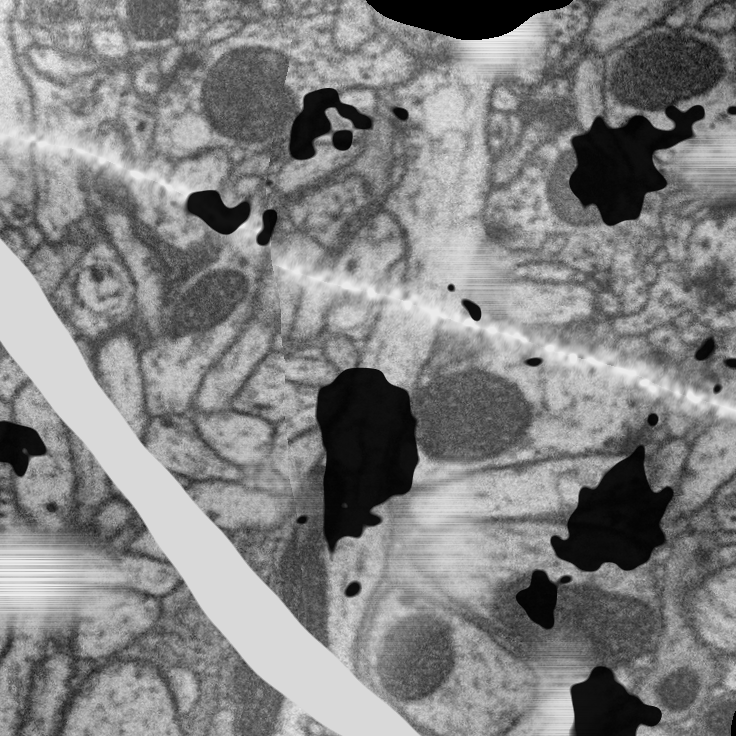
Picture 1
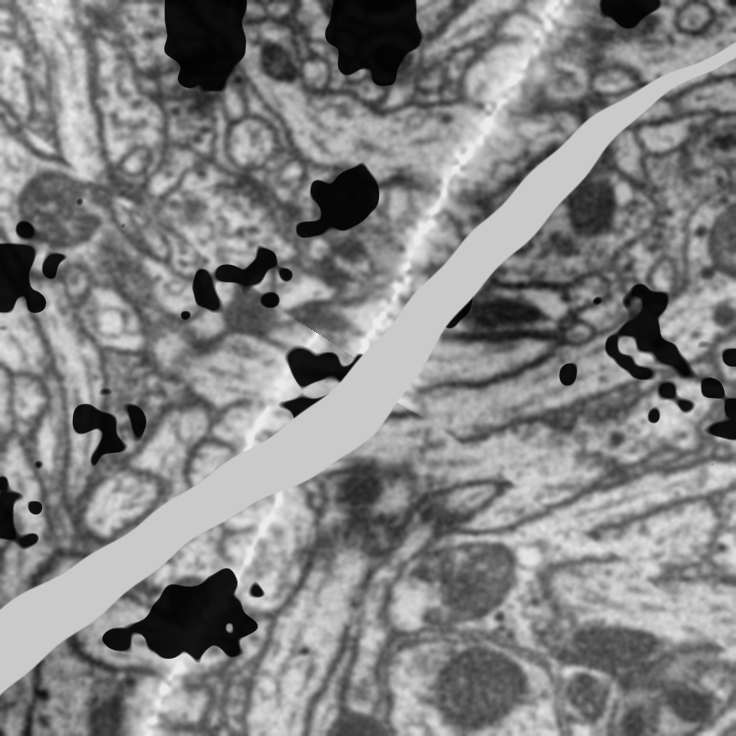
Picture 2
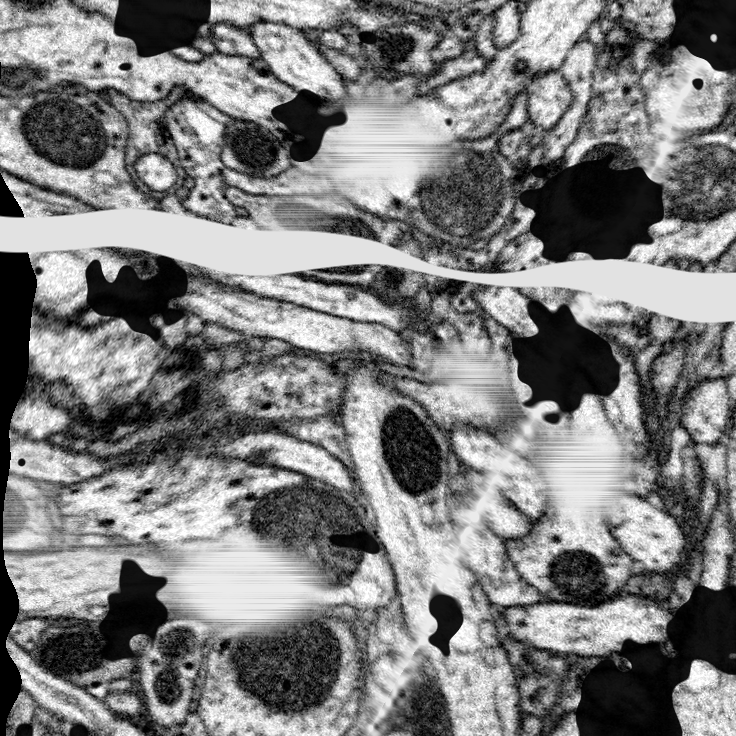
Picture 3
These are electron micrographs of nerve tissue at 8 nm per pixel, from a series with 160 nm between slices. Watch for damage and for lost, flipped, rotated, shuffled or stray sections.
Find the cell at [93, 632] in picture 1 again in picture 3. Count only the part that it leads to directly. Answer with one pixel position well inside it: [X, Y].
[573, 559]

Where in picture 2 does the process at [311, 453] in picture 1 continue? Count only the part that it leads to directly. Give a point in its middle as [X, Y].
[280, 571]

